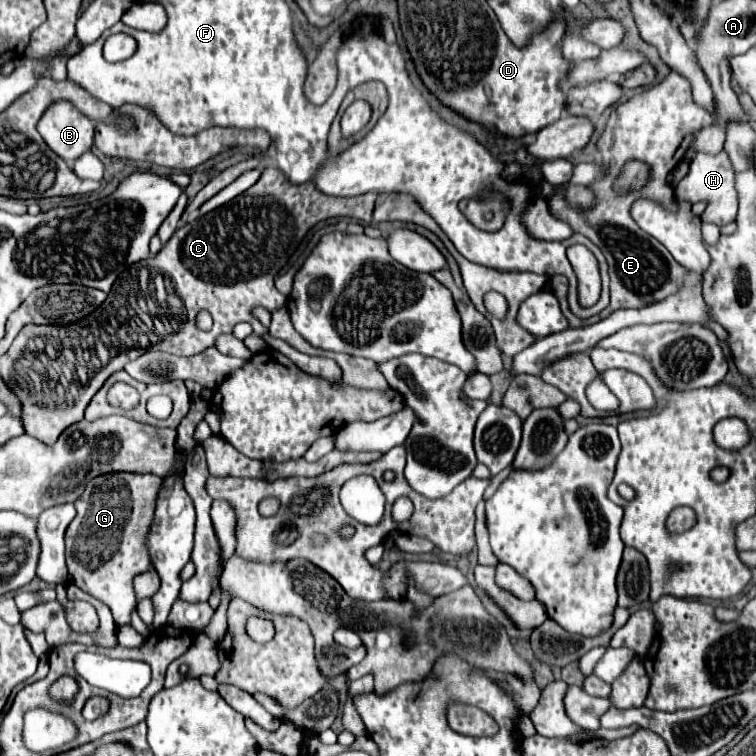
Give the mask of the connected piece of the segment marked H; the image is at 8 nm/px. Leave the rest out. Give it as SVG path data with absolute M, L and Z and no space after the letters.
M722 150L718 154L698 152L690 162L688 174L678 182L674 194L680 200L686 200L690 204L706 202L706 210L702 214L702 220L712 222L716 226L724 226L736 218L736 210L738 210L738 192L734 188L734 182L736 182L736 174L734 174L734 166L732 166L726 150Z

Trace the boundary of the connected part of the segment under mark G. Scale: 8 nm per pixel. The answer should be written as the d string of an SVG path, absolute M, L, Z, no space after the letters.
M112 472L98 476L88 482L84 494L74 502L78 514L66 530L66 562L68 562L68 582L74 582L80 590L104 602L118 626L128 626L132 622L132 612L136 610L134 576L144 574L152 562L146 550L146 536L154 520L154 506L158 500L158 490L162 488L162 478L152 474L130 474Z

